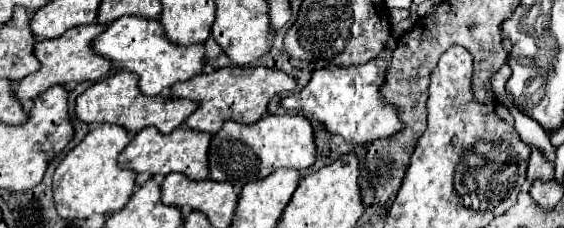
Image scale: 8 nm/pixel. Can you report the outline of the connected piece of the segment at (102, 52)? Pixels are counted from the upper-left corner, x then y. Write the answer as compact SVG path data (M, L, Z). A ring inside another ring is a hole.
M121 17L111 23L101 35L91 41L91 49L95 55L109 59L113 67L131 71L139 77L139 89L143 95L155 97L171 89L175 83L187 81L193 75L201 73L205 65L205 47L175 47L163 41L163 31L159 31L159 21L151 19L135 19Z

